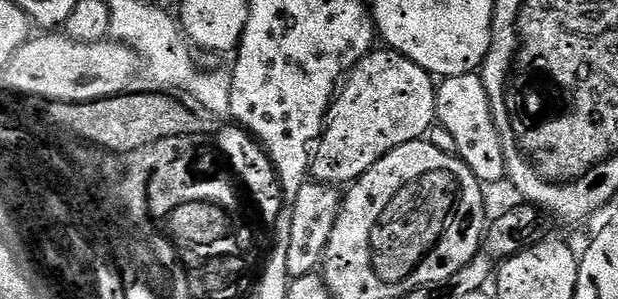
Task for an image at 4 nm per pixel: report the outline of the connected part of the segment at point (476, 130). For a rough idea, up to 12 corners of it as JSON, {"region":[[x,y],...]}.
{"region":[[477,73],[437,85],[437,121],[482,183],[502,180],[501,140]]}

